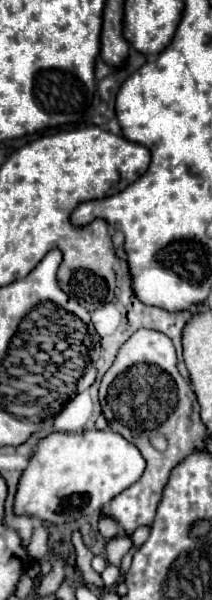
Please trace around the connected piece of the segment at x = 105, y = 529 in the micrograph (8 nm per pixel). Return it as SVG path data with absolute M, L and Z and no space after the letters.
M101 517L99 519L99 531L105 539L113 539L113 537L119 535L119 525L109 517Z

